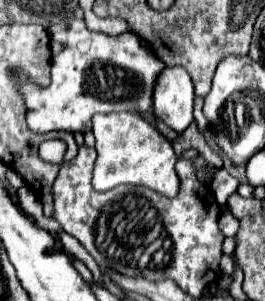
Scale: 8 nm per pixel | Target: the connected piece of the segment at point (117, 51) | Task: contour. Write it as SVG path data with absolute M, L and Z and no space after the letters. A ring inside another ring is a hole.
M67 18L49 28L49 36L53 42L59 42L63 50L53 56L51 66L51 84L47 88L37 88L27 84L23 88L25 104L27 104L27 126L33 132L47 134L53 130L63 132L85 132L91 130L93 114L99 112L149 112L151 110L151 96L155 86L155 76L163 70L163 62L151 56L137 40L133 32L121 36L107 36L99 32L91 32L85 26L83 18Z

